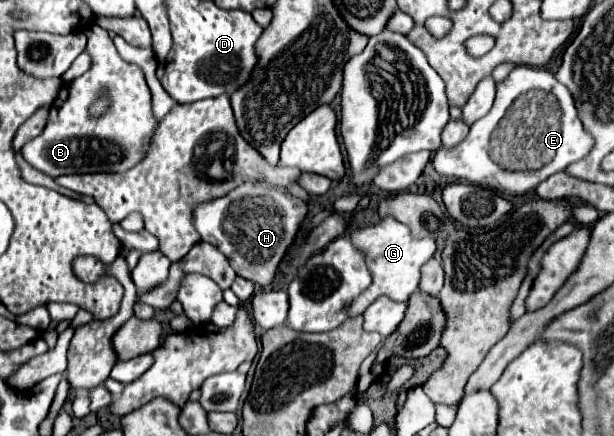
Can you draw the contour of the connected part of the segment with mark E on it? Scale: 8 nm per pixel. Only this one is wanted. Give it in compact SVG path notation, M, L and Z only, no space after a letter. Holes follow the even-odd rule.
M515 67L501 83L497 83L495 101L493 109L471 125L469 135L459 145L435 151L431 165L439 175L465 179L473 185L495 187L509 195L523 195L535 189L549 175L583 159L595 145L595 137L583 127L577 115L571 91L543 67ZM507 109L509 115L505 115Z

